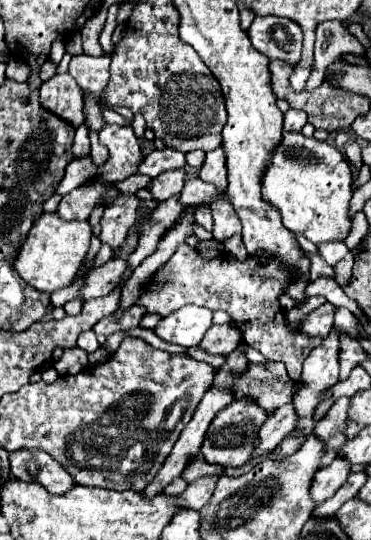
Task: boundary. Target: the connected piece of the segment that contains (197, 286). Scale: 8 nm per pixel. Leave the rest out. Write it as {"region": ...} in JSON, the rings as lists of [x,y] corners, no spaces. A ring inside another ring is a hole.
{"region":[[[181,245],[175,251],[175,257],[171,257],[171,261],[167,261],[167,265],[163,265],[159,273],[155,273],[151,289],[147,289],[147,293],[139,297],[137,303],[143,305],[147,313],[159,313],[161,317],[167,317],[187,303],[203,305],[211,311],[223,309],[233,317],[243,339],[251,347],[261,351],[271,361],[283,361],[289,377],[293,381],[299,381],[303,361],[323,339],[287,329],[286,315],[277,301],[285,287],[287,273],[283,273],[283,269],[275,269],[275,265],[267,265],[267,269],[263,269],[263,265],[255,261],[255,257],[237,261],[229,255],[217,257],[215,261],[203,261],[203,257],[199,257],[193,247]],[[251,275],[259,277],[259,285],[255,285],[255,279],[251,279]]]}

